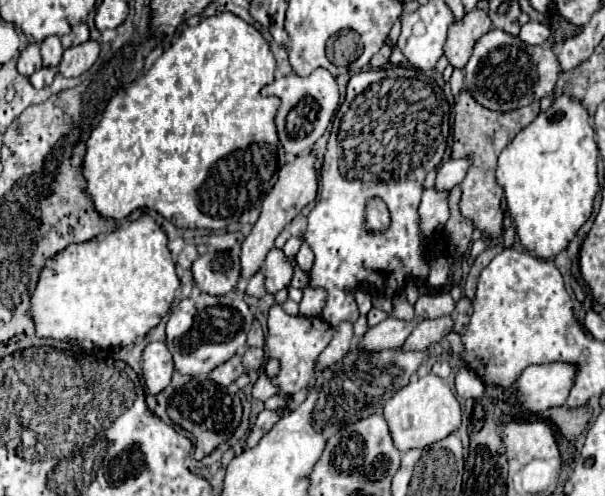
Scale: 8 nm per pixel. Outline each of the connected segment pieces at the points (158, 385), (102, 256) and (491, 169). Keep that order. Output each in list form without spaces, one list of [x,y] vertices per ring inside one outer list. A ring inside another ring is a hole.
[[[150,342],[142,352],[142,376],[150,394],[162,392],[172,378],[174,362],[164,342]]]
[[[142,214],[128,228],[118,228],[106,234],[104,240],[70,244],[58,256],[46,260],[30,298],[30,318],[34,320],[36,336],[72,342],[86,350],[122,348],[132,344],[136,338],[144,338],[168,314],[176,288],[180,286],[176,266],[166,244],[168,238],[164,230],[154,222],[154,218]]]
[[[464,88],[460,90],[456,104],[454,104],[454,144],[452,144],[452,158],[470,158],[472,164],[466,172],[466,178],[460,182],[462,198],[460,198],[460,212],[464,218],[472,220],[472,224],[488,234],[490,240],[498,238],[504,230],[502,220],[502,198],[504,190],[498,186],[494,172],[496,172],[496,160],[500,152],[510,144],[510,140],[526,128],[540,112],[540,102],[528,104],[526,108],[516,108],[514,112],[490,112],[488,108],[482,108],[470,92]]]

